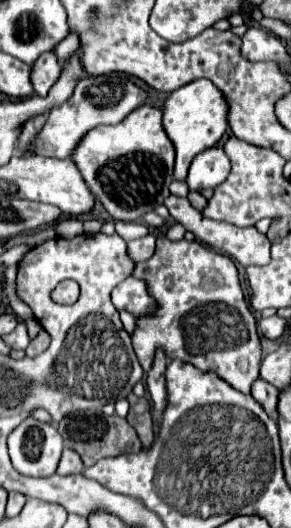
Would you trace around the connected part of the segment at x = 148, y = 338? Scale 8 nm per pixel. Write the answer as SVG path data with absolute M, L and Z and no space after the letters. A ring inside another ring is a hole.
M160 236L152 258L138 262L132 276L146 282L148 294L156 300L154 312L136 318L132 332L134 352L144 372L152 368L156 350L162 350L168 360L178 358L202 372L214 372L232 388L250 394L258 378L262 350L256 320L244 302L234 262L196 240L172 242ZM206 276L210 276L210 280L206 280Z

